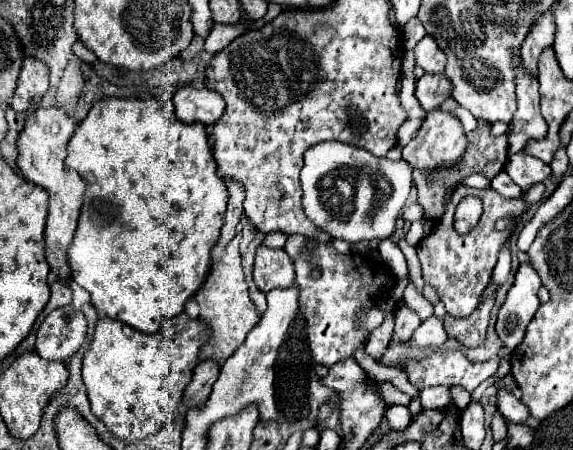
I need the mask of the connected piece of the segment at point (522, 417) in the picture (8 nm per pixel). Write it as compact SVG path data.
M497 391L497 407L505 419L519 425L525 425L527 419L531 417L529 409L513 393L507 393L507 391Z

